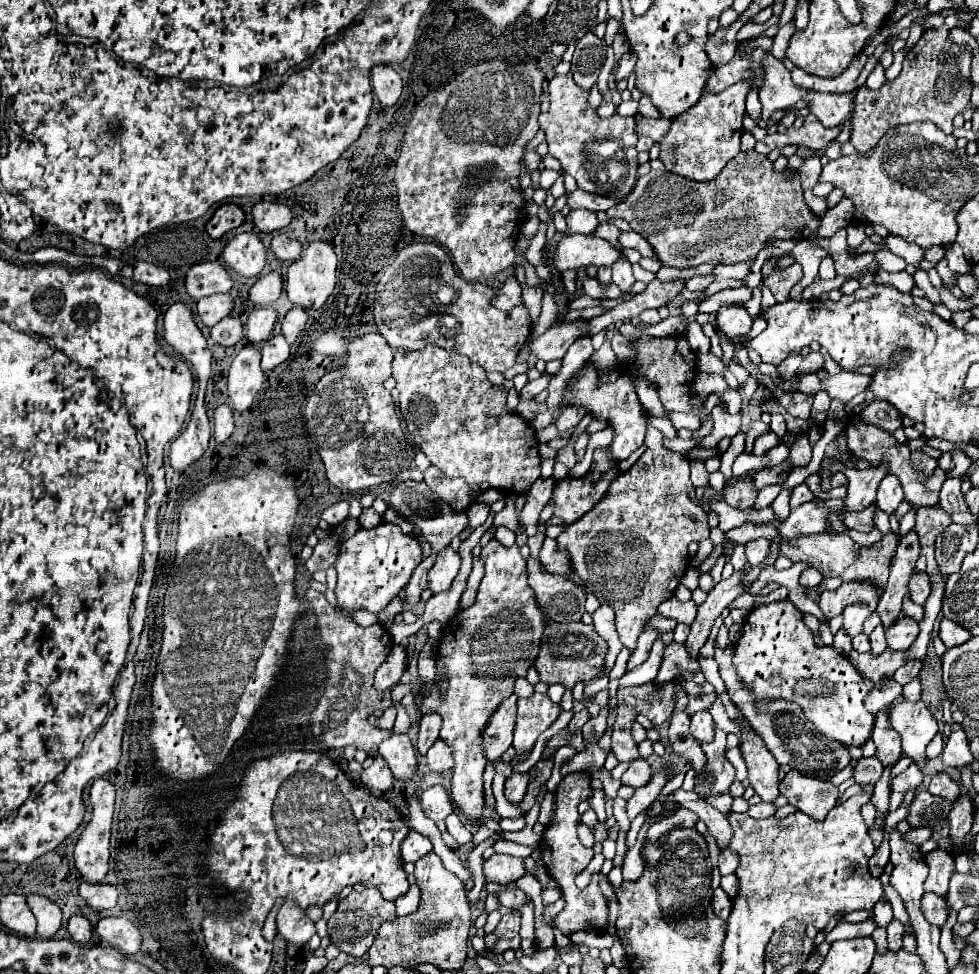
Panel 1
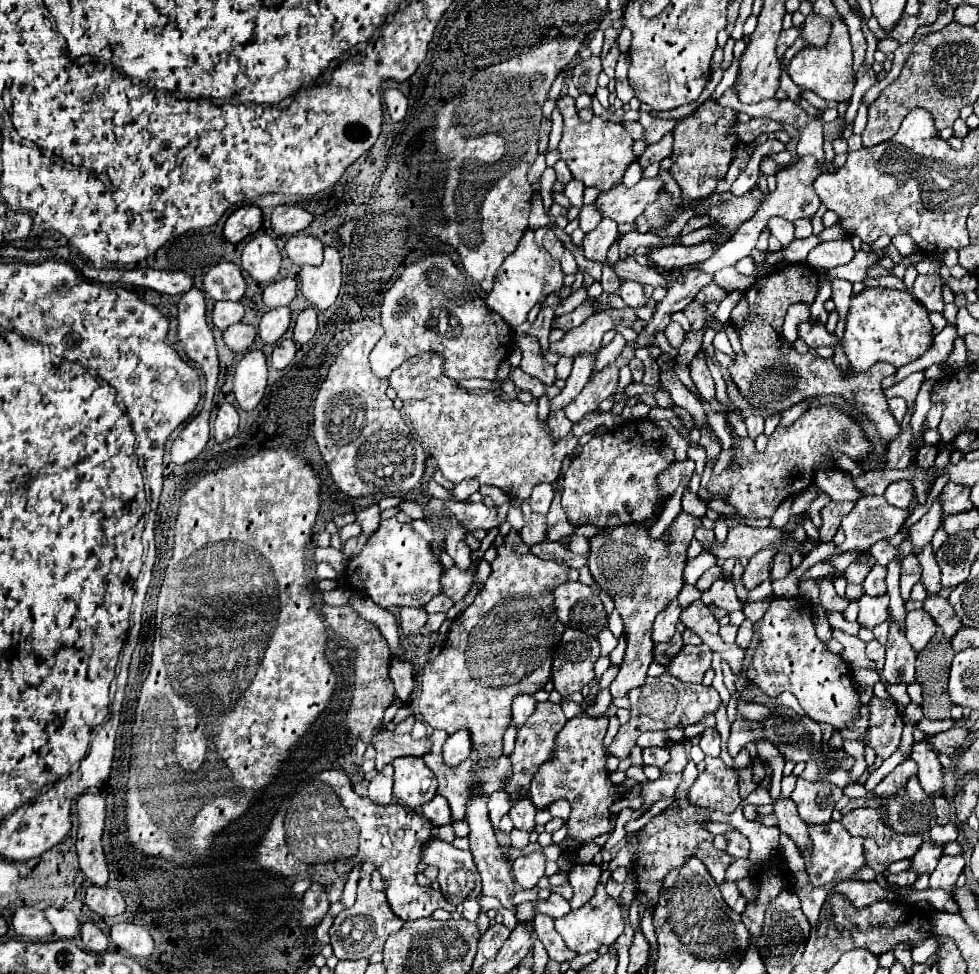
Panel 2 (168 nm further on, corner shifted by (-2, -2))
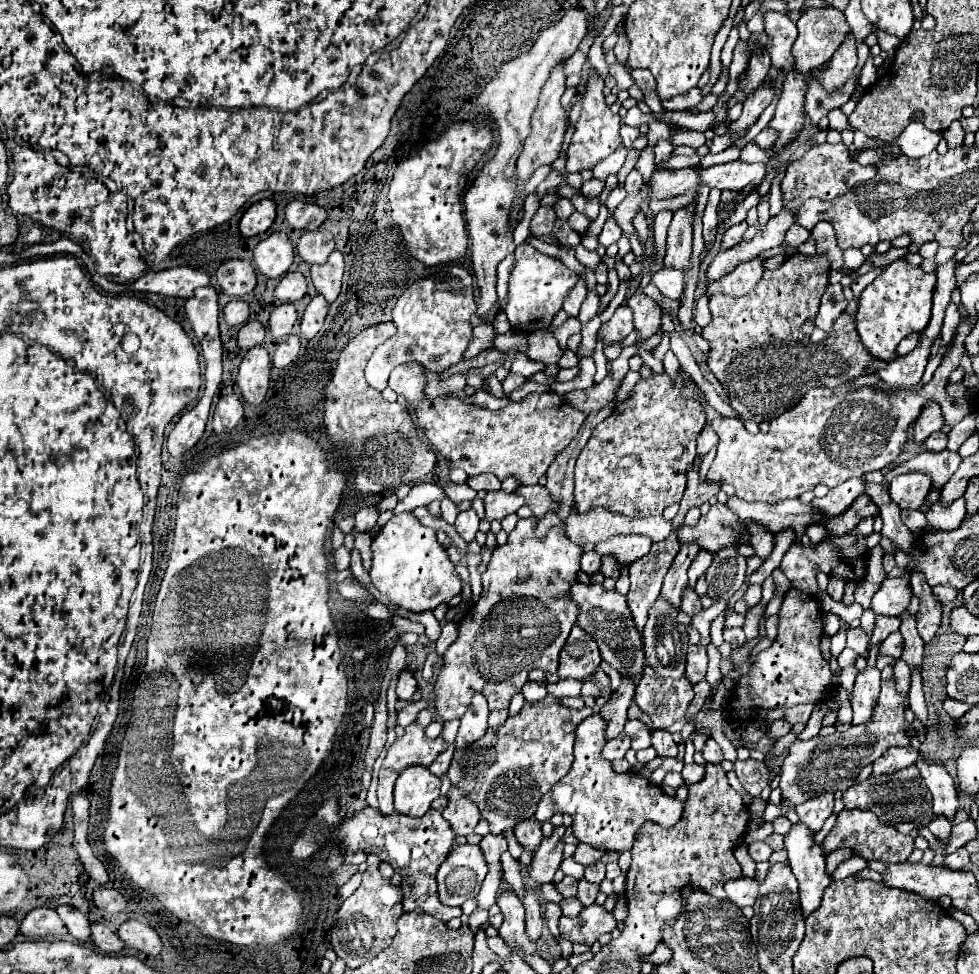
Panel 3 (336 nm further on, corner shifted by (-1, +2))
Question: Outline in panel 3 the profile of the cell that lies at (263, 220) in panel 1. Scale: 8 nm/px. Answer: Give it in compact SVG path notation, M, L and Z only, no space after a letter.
M293 200L285 208L285 222L297 230L317 230L325 218L327 212L317 204Z

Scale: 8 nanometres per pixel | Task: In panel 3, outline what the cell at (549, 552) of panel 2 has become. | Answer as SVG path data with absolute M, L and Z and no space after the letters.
M585 552L581 556L581 570L587 572L587 574L593 574L593 572L599 572L599 566L601 566L601 556L595 554L595 552Z

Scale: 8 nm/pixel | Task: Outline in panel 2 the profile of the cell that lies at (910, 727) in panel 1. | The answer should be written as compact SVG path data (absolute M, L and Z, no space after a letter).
M916 742L912 760L918 764L918 780L924 792L930 798L944 796L944 780L942 780L942 764L938 762L936 754L932 752L930 744Z

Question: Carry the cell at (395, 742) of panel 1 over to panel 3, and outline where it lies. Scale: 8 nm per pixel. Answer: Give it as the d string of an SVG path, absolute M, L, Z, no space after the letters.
M409 766L395 782L395 810L409 816L423 816L439 796L441 780L427 768Z

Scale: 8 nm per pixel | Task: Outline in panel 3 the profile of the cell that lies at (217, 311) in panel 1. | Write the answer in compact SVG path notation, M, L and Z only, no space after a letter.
M231 300L223 308L223 318L229 326L241 326L249 318L249 306L243 300Z

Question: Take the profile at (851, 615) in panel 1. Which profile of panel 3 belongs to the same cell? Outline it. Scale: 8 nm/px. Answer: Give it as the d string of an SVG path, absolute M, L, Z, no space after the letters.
M885 578L871 600L871 610L877 616L899 616L909 606L909 600L909 578Z

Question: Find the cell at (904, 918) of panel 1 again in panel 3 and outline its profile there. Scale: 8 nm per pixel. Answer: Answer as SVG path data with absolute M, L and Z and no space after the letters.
M858 855L852 856L845 862L841 863L837 870L832 874L834 880L844 880L845 878L855 874L867 867L868 863L865 859Z

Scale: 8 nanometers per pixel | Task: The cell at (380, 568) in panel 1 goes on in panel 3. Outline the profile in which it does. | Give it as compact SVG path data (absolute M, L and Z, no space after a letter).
M409 512L393 514L391 520L379 528L371 542L371 552L373 558L369 576L373 588L409 612L433 610L461 592L461 578L445 548L437 542L435 530L419 524L419 520L415 520Z

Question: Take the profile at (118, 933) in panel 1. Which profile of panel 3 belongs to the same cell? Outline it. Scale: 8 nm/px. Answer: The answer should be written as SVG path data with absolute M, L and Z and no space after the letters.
M129 920L129 922L121 924L117 934L125 942L125 946L135 948L135 950L139 950L139 952L143 952L147 956L157 956L161 952L159 934L153 928L141 924L137 920Z

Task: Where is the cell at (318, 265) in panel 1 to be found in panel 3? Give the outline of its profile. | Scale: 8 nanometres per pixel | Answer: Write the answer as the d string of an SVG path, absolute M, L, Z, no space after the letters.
M333 250L325 264L311 266L311 282L327 302L333 302L339 296L341 276L343 276L343 254L339 250Z

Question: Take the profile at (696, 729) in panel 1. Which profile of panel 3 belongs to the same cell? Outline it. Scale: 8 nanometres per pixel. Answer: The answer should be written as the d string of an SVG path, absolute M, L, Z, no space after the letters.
M707 738L705 746L703 746L703 758L707 762L713 762L713 764L719 764L723 760L723 752L721 752L719 744L713 738Z

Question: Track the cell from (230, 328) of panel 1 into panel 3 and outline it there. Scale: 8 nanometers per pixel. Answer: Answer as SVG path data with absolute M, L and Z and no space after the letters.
M249 320L241 326L241 330L237 334L237 344L239 344L239 348L249 350L249 348L261 344L263 338L265 338L265 328L257 320Z

